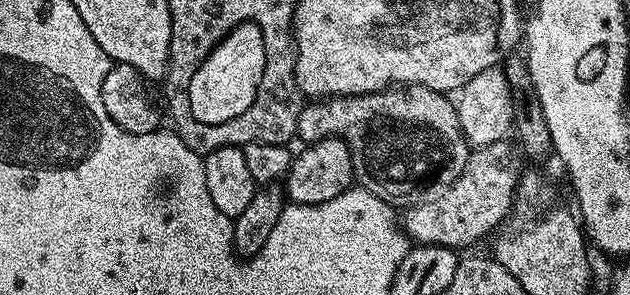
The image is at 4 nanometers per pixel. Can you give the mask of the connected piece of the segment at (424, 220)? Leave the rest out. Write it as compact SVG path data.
M497 140L495 144L474 148L456 182L452 182L443 192L439 192L437 196L431 196L423 204L415 204L413 208L405 209L404 231L407 237L415 245L435 244L455 250L463 250L462 248L468 247L469 244L476 243L481 236L489 237L509 215L514 204L514 190L518 187L520 172L519 169L514 169L514 152L508 145L506 140Z

